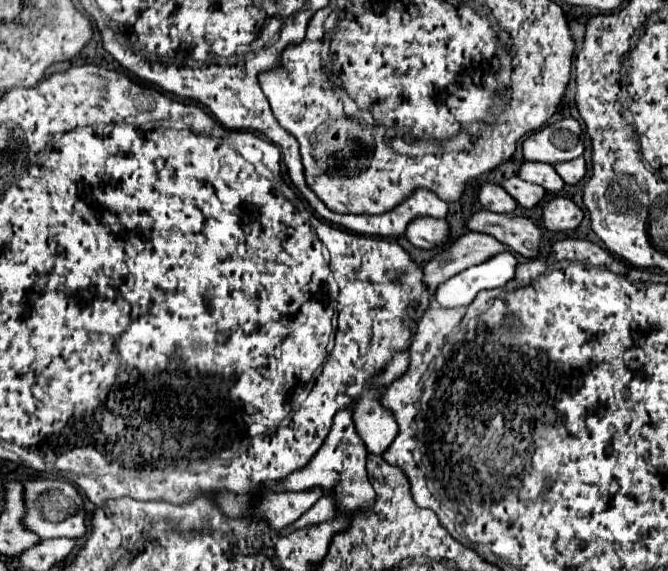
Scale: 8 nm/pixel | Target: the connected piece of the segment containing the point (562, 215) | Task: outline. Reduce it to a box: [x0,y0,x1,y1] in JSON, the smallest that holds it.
[542,197,582,231]

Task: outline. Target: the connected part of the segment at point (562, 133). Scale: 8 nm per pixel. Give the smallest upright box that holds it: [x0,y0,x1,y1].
[522,119,584,163]

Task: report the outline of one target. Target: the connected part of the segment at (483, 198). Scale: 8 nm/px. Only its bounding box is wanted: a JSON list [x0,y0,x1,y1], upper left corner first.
[478,183,516,213]

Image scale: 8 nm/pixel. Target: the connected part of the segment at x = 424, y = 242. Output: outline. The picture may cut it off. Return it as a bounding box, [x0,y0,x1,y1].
[406,217,448,249]

